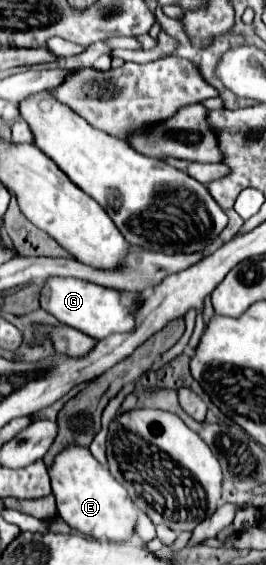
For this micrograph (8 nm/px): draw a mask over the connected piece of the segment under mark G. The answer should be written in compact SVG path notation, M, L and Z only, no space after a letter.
M48 278L40 294L40 306L58 322L72 326L96 340L114 332L130 332L134 328L134 314L120 304L118 290L78 278Z

